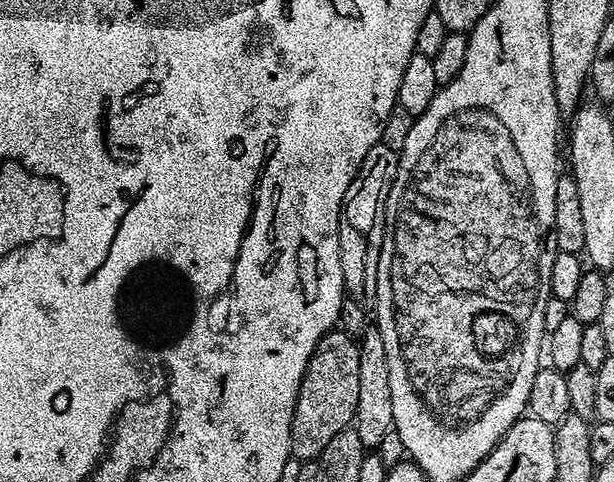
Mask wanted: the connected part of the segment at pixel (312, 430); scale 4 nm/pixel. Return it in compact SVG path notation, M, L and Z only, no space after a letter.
M333 328L322 336L322 340L318 340L306 364L306 372L302 376L302 384L290 424L293 459L301 463L319 459L326 444L330 444L330 440L334 440L338 432L349 429L353 425L358 404L359 355L360 347L357 339L343 328Z

